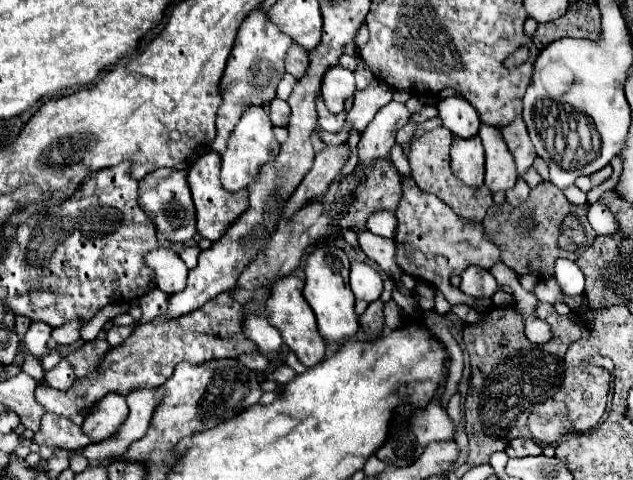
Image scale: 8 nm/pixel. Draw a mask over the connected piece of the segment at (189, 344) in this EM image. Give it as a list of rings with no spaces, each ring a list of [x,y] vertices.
[[[221,293],[219,297],[207,301],[201,309],[197,309],[197,313],[189,313],[189,317],[179,317],[173,321],[163,321],[163,317],[157,317],[157,321],[141,323],[121,345],[111,347],[105,353],[105,357],[101,359],[99,367],[93,373],[75,379],[75,383],[67,391],[41,385],[44,370],[41,363],[29,354],[25,355],[22,370],[36,381],[35,399],[45,411],[63,417],[73,417],[93,407],[93,403],[97,403],[107,393],[115,391],[127,395],[133,389],[161,387],[171,377],[175,365],[181,361],[187,361],[191,365],[201,365],[205,361],[239,357],[241,353],[257,351],[257,345],[253,345],[253,341],[249,341],[241,329],[241,321],[243,321],[241,309],[243,305],[237,303],[229,293]]]

